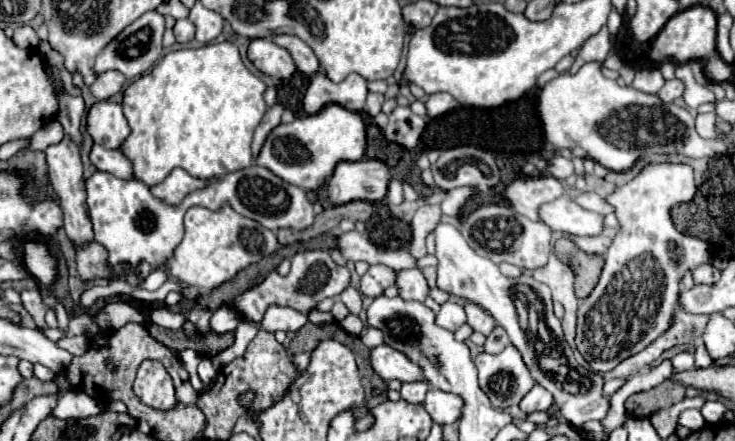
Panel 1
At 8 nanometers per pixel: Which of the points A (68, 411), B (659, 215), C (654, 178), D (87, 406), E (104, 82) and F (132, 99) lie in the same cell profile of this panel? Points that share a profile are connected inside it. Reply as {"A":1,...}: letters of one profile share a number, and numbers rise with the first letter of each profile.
{"A":1,"B":2,"C":2,"D":1,"E":3,"F":4}

